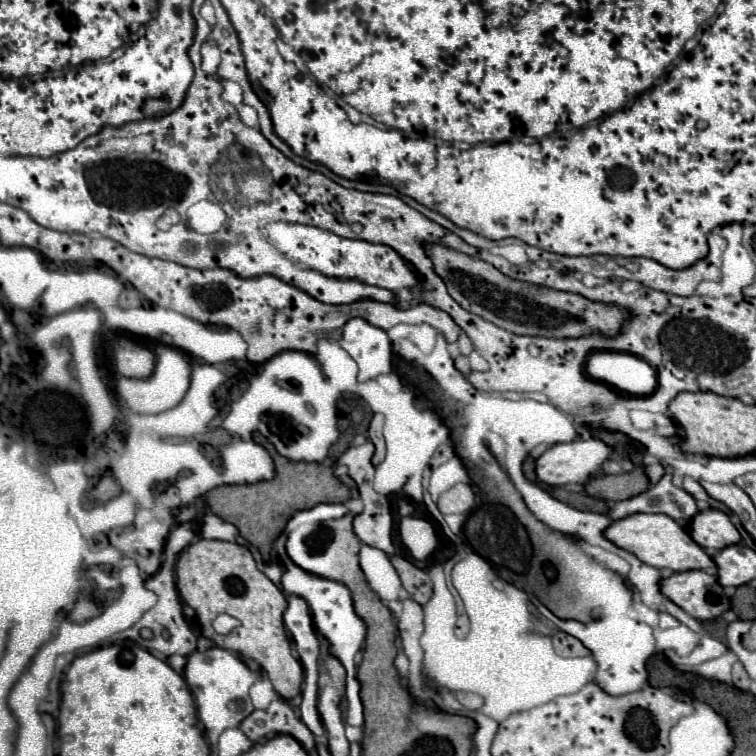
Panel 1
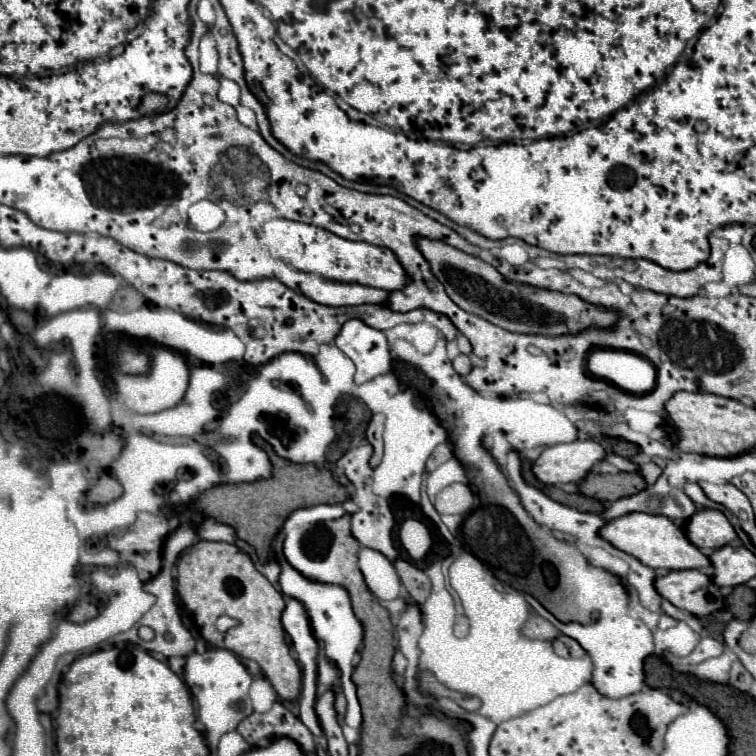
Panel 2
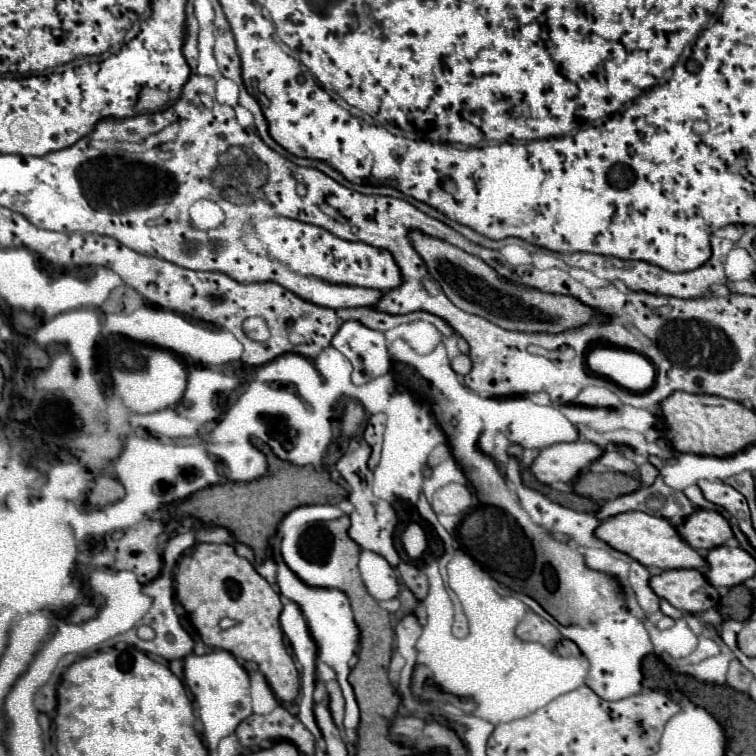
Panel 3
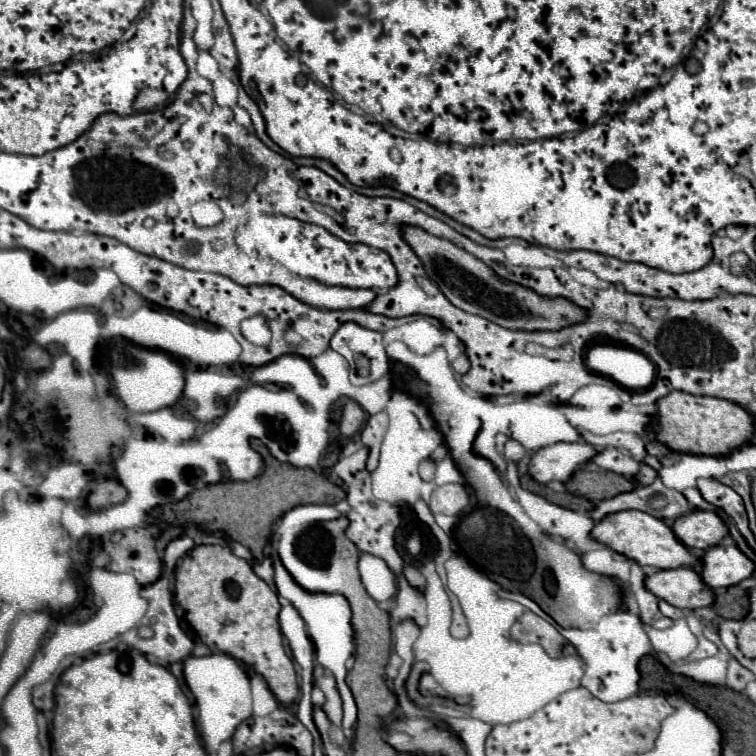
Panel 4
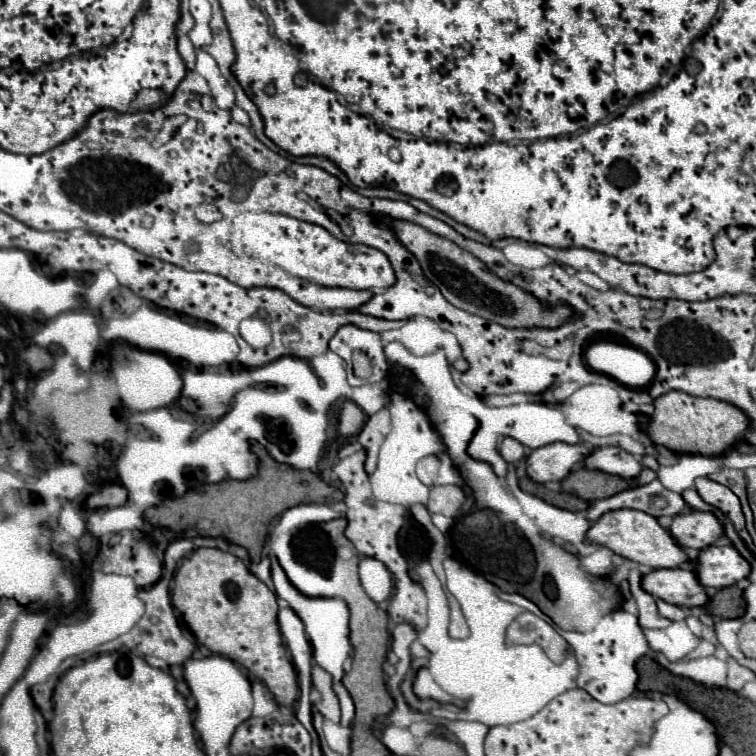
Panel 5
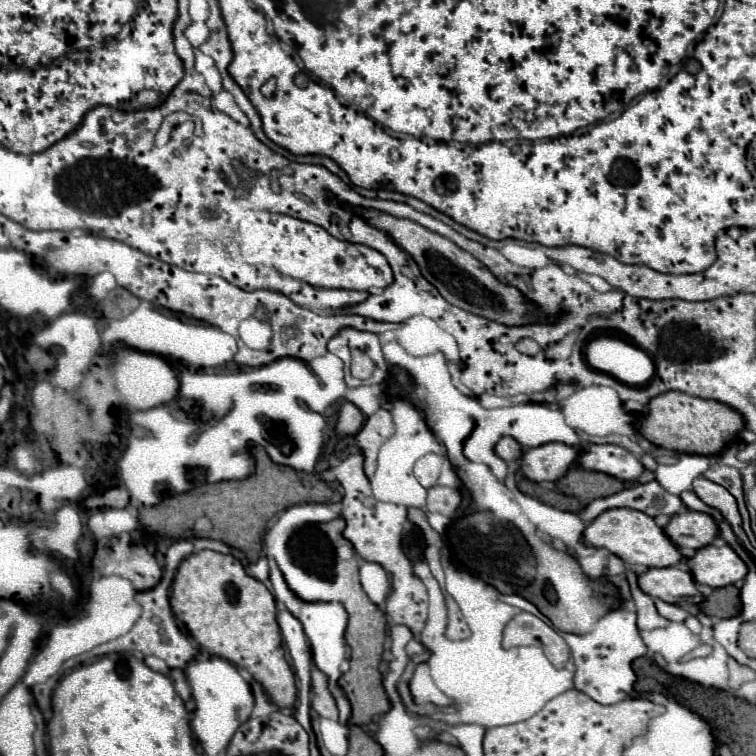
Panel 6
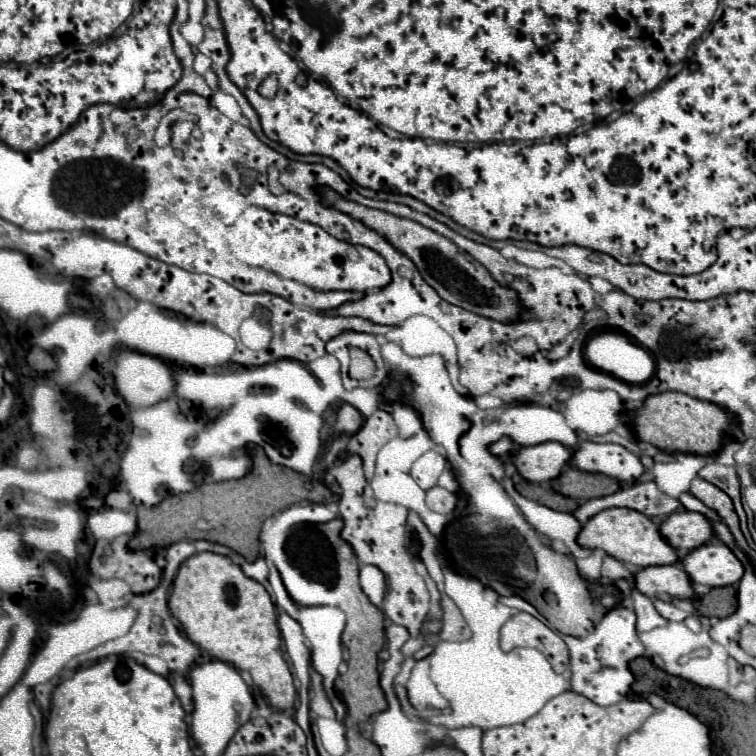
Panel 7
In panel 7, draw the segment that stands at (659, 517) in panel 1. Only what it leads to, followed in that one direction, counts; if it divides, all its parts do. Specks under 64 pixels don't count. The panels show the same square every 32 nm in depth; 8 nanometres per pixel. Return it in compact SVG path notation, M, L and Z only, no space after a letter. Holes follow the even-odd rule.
M608 508L604 512L596 514L582 528L582 532L578 536L578 544L584 548L600 548L626 564L634 564L634 566L642 566L642 568L666 566L666 564L678 562L676 550L660 534L660 528L642 512L632 512L630 508Z

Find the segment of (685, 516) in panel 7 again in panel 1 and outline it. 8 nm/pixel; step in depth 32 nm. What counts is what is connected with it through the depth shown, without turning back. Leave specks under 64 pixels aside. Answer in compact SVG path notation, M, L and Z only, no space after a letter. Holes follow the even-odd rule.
M702 510L692 518L690 536L706 550L722 550L726 546L738 544L742 540L736 526L730 522L728 514L722 510Z

